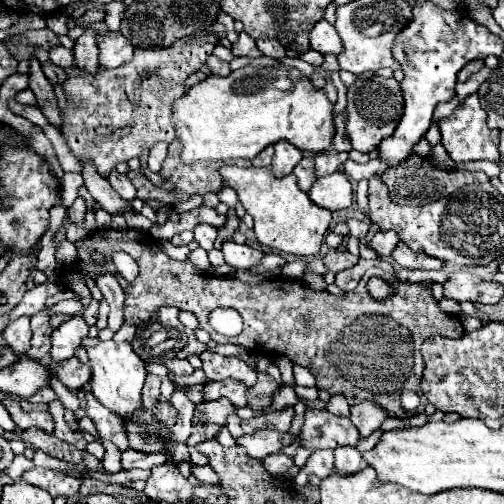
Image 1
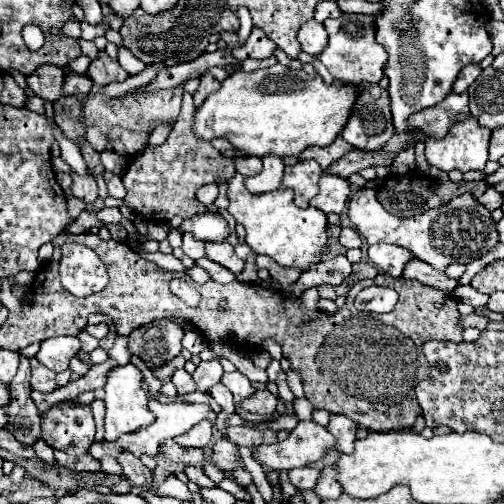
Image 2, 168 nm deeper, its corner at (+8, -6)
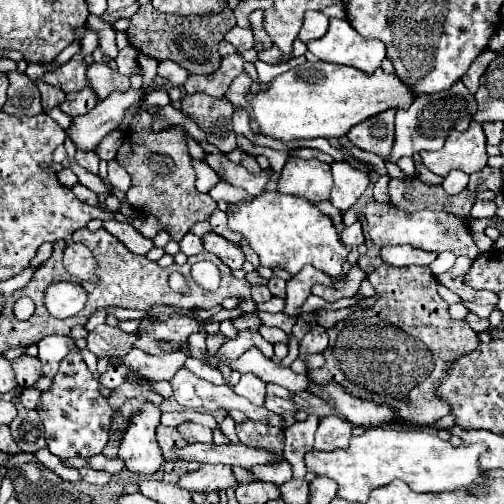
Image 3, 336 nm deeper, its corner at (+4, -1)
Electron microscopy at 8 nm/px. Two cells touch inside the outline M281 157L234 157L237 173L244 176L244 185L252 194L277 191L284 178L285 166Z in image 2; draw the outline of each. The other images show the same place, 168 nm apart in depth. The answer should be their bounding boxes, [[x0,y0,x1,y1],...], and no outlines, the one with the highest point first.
[[244,154,285,194],[234,157,263,178]]

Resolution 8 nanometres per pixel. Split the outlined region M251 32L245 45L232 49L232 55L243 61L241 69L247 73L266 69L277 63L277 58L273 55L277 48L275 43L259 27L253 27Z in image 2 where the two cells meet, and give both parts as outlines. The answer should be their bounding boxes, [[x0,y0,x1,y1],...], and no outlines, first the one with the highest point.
[[232,27,277,61],[242,55,277,73]]

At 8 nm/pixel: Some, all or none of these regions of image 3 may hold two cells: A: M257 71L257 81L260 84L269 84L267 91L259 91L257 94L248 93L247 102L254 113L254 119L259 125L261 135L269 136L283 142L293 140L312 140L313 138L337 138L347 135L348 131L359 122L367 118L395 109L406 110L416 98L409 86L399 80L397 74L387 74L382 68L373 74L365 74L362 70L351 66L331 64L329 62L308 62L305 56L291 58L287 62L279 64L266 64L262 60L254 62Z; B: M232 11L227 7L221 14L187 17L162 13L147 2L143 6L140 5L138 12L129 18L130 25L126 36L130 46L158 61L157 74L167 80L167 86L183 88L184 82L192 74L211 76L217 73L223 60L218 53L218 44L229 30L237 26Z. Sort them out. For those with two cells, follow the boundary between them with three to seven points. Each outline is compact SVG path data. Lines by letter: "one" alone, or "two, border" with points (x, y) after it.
A: two, border (307, 61), (286, 70), (280, 75), (278, 74), (268, 83)
B: two, border (158, 62), (170, 59), (191, 74)

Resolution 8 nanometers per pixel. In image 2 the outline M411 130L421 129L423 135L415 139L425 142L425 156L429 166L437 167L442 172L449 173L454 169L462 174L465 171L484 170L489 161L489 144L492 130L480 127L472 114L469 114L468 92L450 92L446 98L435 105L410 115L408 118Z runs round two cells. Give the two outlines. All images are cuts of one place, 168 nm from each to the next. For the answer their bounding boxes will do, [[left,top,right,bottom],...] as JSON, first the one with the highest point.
[[408,92,469,142],[425,114,492,174]]

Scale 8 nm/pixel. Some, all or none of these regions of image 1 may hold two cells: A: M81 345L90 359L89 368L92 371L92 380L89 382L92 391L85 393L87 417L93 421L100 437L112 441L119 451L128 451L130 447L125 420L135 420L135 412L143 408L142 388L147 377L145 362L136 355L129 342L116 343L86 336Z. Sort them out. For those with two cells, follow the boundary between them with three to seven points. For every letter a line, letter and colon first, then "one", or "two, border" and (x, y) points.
A: two, border (91, 391), (106, 408), (124, 420)

